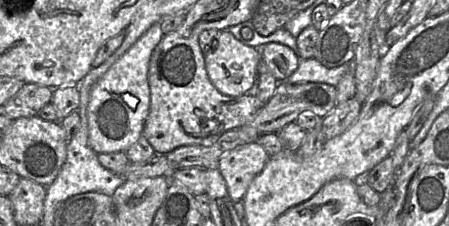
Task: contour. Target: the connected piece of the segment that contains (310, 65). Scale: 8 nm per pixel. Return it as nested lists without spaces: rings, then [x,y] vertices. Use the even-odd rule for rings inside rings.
[[[315,58],[300,59],[296,71],[284,82],[293,84],[307,82],[326,83],[336,87],[342,77],[350,70],[354,71],[354,60],[339,67],[328,68]]]

